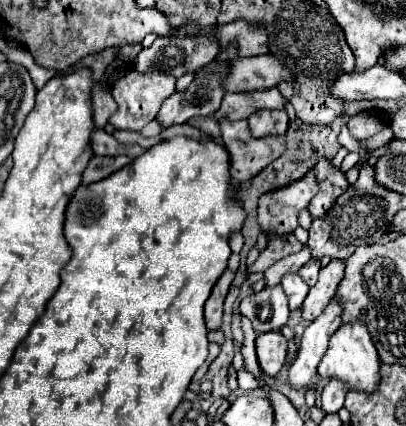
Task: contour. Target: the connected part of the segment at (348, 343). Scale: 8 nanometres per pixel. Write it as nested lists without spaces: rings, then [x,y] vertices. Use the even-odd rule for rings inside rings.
[[[347,323],[347,325],[341,325],[329,339],[329,349],[323,355],[321,365],[317,369],[317,389],[321,389],[321,385],[327,381],[337,379],[347,387],[347,391],[359,391],[359,393],[371,395],[381,385],[379,369],[381,369],[379,353],[373,341],[369,339],[369,333],[365,331],[365,327],[361,327],[361,323]]]

